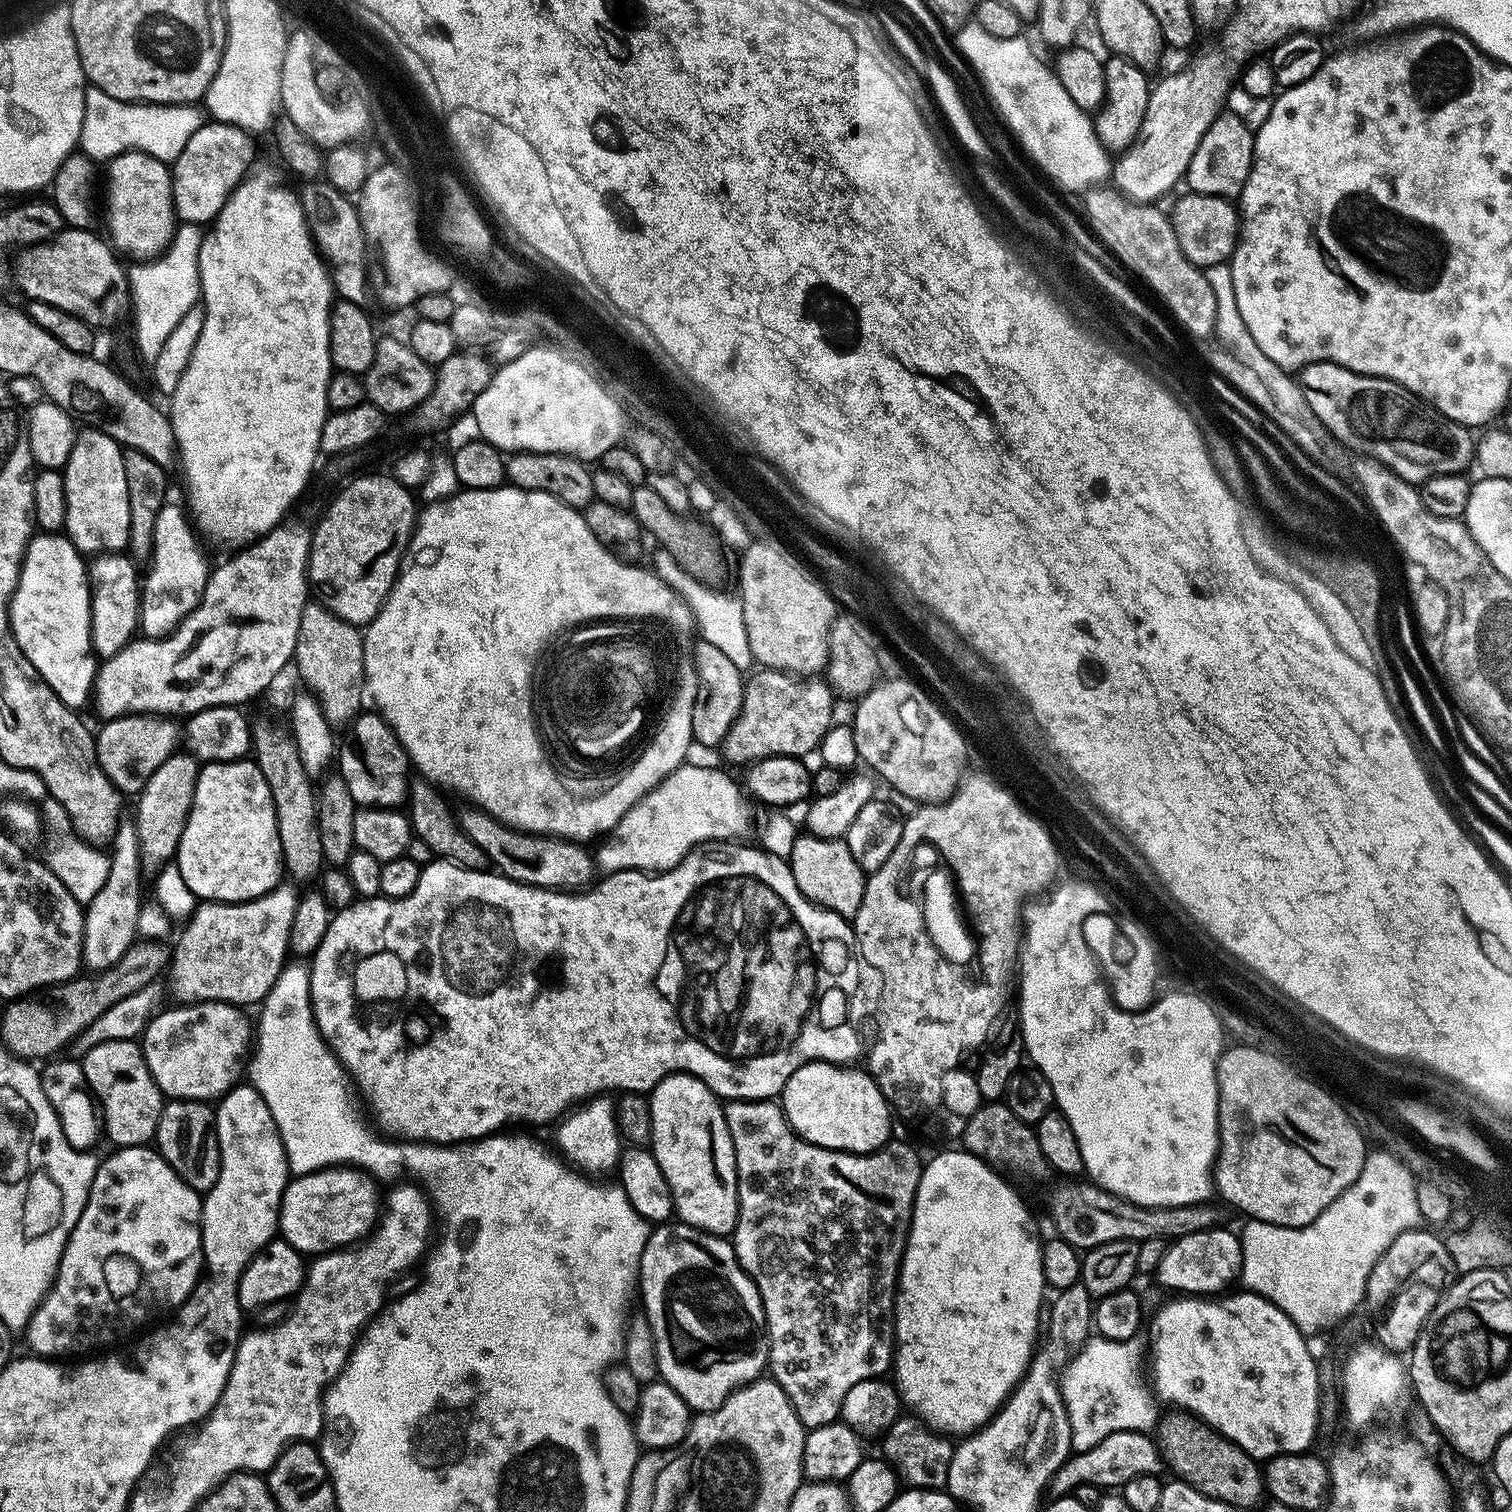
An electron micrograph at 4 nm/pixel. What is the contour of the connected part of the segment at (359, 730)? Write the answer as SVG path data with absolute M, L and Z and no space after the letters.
M367 710L361 711L359 715L355 717L351 721L350 729L352 728L352 733L349 734L345 740L342 740L342 743L339 745L338 748L338 764L340 760L340 768L338 768L338 774L343 778L346 782L347 788L350 790L350 798L354 798L354 802L358 806L363 806L366 808L391 808L395 809L397 806L403 805L406 800L406 777L409 775L407 772L410 772L410 761L408 755L404 752L404 747L398 742L398 738L392 732L392 727L384 721L383 716L377 714L375 711Z

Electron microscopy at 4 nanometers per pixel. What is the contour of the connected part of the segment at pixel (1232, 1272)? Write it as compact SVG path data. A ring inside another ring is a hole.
M1209 1226L1194 1234L1171 1241L1157 1264L1154 1279L1164 1288L1177 1288L1180 1294L1220 1294L1240 1275L1242 1250L1240 1237L1234 1231Z

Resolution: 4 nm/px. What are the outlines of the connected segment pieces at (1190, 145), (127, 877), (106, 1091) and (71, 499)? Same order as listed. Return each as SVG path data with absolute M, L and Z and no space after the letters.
M1200 56L1177 76L1166 77L1157 88L1155 85L1148 93L1146 114L1142 118L1136 140L1119 153L1111 165L1110 180L1116 192L1137 204L1147 205L1149 202L1159 201L1159 196L1166 195L1179 180L1181 183L1190 166L1190 158L1194 158L1194 150L1198 150L1198 142L1202 142L1202 134L1206 134L1214 118L1225 107L1224 99L1228 96L1228 87L1231 84L1234 84L1234 72L1232 76L1231 70L1216 64L1212 56Z
M121 819L116 827L110 841L110 855L107 857L107 866L109 873L106 882L98 891L92 901L86 904L84 908L84 964L92 970L109 968L126 954L126 950L137 939L136 927L140 924L140 876L142 869L140 867L140 843L136 833L135 823L131 819Z
M115 1040L102 1042L89 1052L83 1053L82 1063L88 1088L102 1113L102 1132L113 1140L116 1148L139 1148L155 1141L160 1115L166 1103L166 1097L160 1091L150 1070L146 1066L144 1049L136 1040Z
M88 426L77 435L70 458L64 464L66 522L63 531L81 554L120 554L129 547L132 519L124 454L125 449L110 434Z

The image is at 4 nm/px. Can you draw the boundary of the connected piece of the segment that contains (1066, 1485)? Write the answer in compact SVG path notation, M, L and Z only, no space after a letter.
M1119 1432L1110 1434L1110 1438L1102 1438L1098 1446L1090 1446L1090 1450L1077 1452L1069 1455L1067 1462L1056 1471L1056 1476L1052 1479L1051 1491L1056 1491L1057 1497L1072 1494L1076 1487L1082 1483L1093 1484L1094 1487L1101 1490L1120 1490L1123 1489L1130 1478L1142 1478L1143 1476L1160 1476L1165 1470L1166 1463L1160 1452L1160 1445L1147 1432Z

